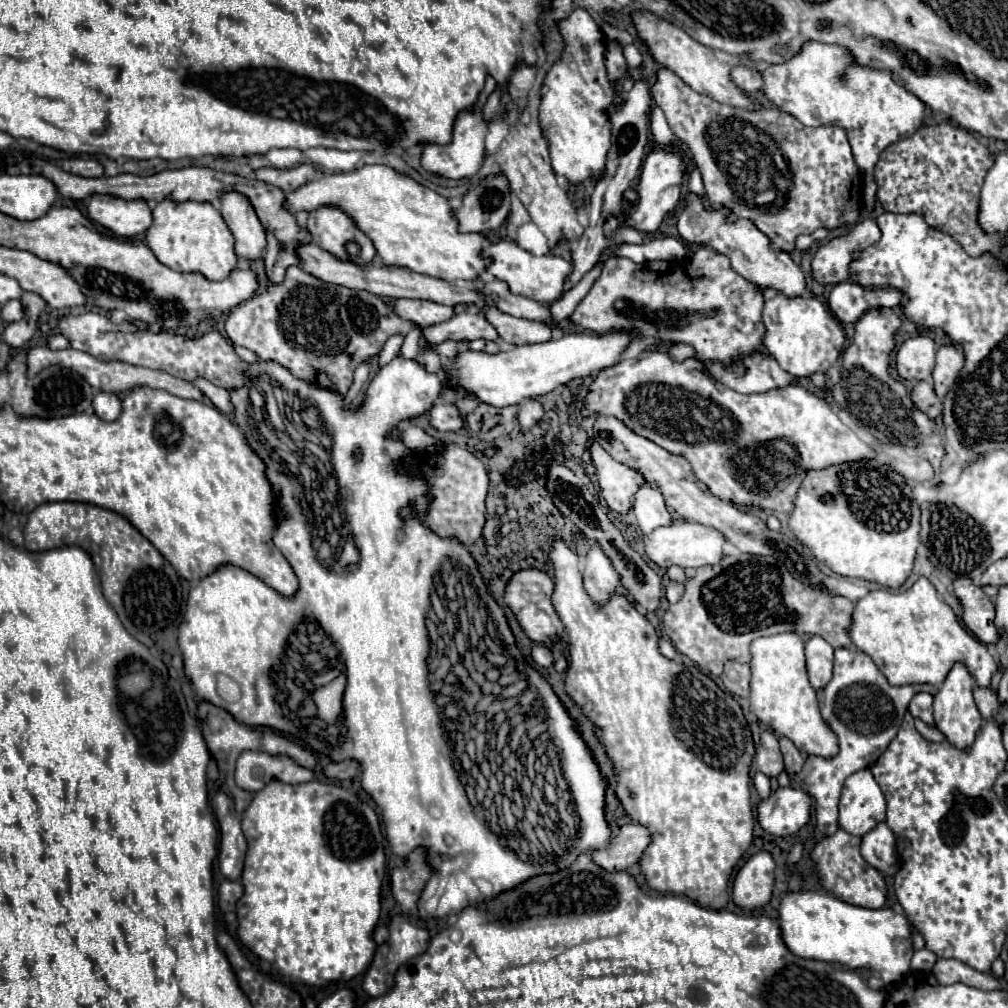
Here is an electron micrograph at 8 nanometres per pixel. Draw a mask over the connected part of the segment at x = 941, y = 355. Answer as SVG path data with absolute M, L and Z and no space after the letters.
M942 345L936 351L936 367L932 371L932 379L934 379L934 391L936 391L936 395L940 399L954 385L960 369L962 369L962 365L964 365L964 355L962 355L960 349Z

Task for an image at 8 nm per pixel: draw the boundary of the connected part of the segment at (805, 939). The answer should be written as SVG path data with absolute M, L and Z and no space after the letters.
M798 891L788 893L780 901L778 925L786 947L802 959L820 959L828 963L842 963L850 969L872 969L880 973L886 989L902 983L910 973L910 959L914 955L910 921L906 915L892 909L864 909L844 903L828 893Z

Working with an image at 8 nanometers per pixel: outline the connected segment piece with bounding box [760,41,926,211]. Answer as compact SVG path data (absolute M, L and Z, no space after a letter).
M806 41L798 55L786 63L764 67L760 75L764 81L764 97L784 113L796 117L802 125L834 125L846 129L854 159L864 175L864 209L874 209L874 165L890 143L910 137L910 133L916 133L924 125L926 105L916 95L898 85L890 71L858 65L850 49L842 45Z

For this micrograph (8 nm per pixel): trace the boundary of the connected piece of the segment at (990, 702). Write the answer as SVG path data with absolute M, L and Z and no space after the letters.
M976 687L976 689L974 689L974 701L976 701L978 711L980 711L980 715L982 715L984 721L992 719L992 717L1000 711L998 697L996 697L990 689L980 689L980 687Z

